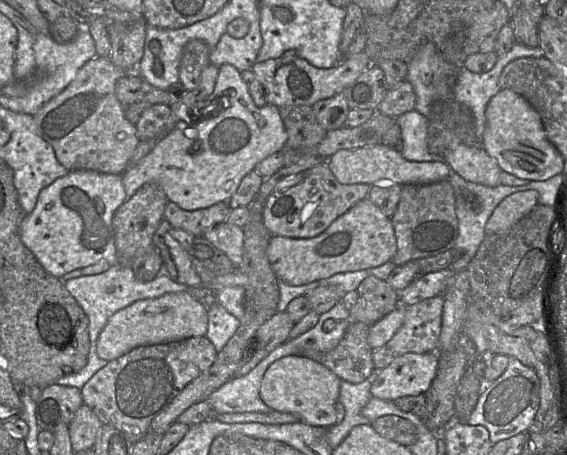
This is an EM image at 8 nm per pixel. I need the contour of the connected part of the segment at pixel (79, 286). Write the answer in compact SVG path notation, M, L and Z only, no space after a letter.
M115 264L111 265L110 268L100 274L97 275L84 275L76 278L69 279L64 283L65 288L68 290L68 292L71 294L71 296L76 300L76 302L80 305L80 307L83 309L84 313L86 314L88 318L88 333L90 338L90 350L88 353L88 361L85 367L80 370L77 373L66 375L56 381L56 384L59 385L66 385L71 387L76 387L78 389L81 389L86 382L102 367L104 367L108 361L105 361L103 359L100 359L96 353L96 342L99 336L99 333L107 323L108 319L117 311L120 309L123 309L130 304L143 299L152 299L160 297L167 293L173 293L173 292L180 292L185 291L187 292L188 288L199 288L199 287L189 287L187 285L178 283L171 279L169 276L167 276L165 273L161 272L158 274L153 280L148 282L142 282L139 281L135 275L134 272L129 265L120 265Z

